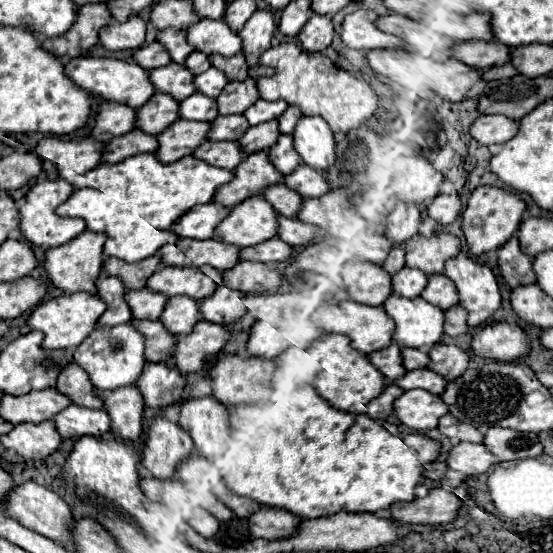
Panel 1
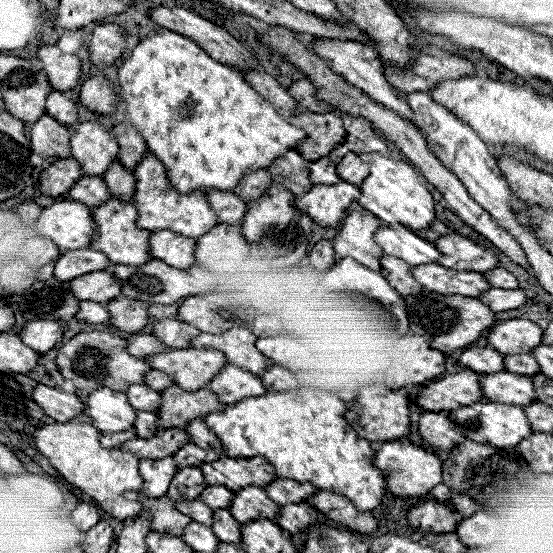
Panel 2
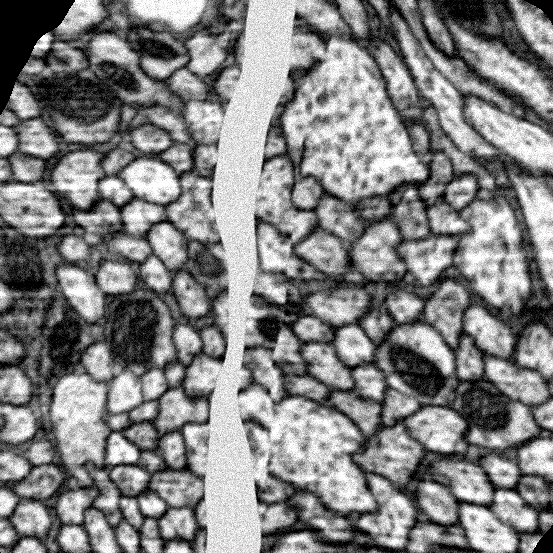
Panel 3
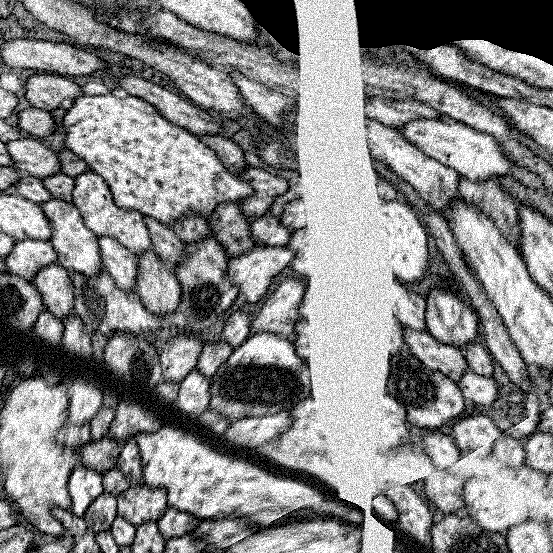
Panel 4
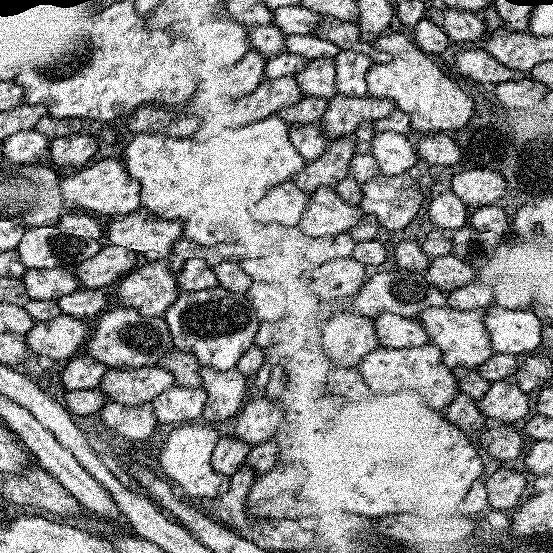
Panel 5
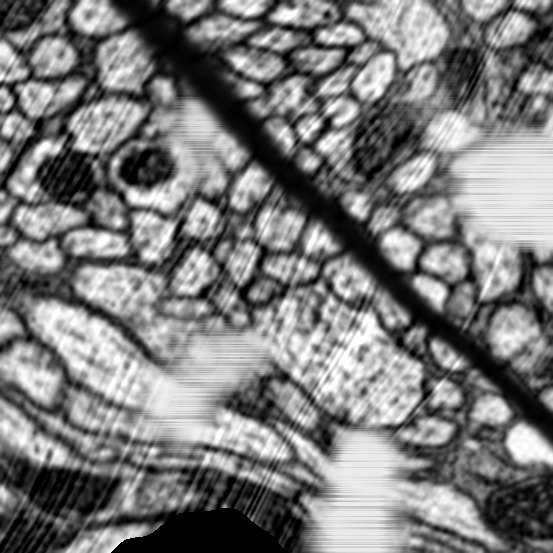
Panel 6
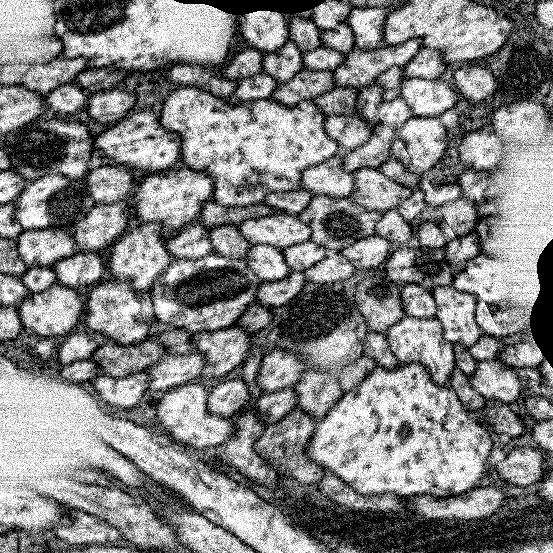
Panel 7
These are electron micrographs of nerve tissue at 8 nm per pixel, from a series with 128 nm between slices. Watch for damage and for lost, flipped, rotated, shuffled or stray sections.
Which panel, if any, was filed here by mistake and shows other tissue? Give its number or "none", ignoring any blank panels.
none

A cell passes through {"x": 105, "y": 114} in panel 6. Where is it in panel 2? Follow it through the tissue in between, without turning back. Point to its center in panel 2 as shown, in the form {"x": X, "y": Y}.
{"x": 415, "y": 361}

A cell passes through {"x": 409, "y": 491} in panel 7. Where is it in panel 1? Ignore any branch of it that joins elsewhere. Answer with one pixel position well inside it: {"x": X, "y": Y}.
{"x": 332, "y": 463}

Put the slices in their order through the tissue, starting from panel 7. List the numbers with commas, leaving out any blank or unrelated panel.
7, 5, 2, 4, 3, 6, 1

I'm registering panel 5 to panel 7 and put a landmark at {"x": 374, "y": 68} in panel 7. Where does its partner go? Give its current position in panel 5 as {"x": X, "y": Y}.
{"x": 367, "y": 120}

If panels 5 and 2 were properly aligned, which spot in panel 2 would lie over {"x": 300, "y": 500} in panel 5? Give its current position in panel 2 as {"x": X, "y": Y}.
{"x": 289, "y": 122}

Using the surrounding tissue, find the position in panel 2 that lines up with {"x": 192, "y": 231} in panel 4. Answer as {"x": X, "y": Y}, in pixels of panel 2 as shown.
{"x": 269, "y": 190}

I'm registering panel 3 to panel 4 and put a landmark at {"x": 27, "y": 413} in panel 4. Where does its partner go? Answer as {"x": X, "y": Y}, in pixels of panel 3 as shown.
{"x": 64, "y": 386}

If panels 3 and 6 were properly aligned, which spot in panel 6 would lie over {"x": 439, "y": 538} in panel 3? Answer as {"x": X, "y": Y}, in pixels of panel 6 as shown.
{"x": 54, "y": 25}

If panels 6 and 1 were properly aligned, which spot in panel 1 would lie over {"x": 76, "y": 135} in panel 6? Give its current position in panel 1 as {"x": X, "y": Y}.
{"x": 59, "y": 327}

